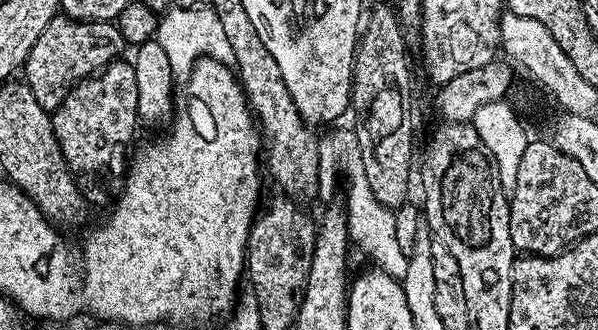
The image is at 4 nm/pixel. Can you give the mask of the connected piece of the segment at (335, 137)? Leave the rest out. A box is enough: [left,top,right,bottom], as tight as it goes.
[319,127,408,281]

